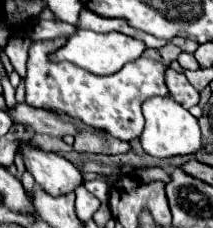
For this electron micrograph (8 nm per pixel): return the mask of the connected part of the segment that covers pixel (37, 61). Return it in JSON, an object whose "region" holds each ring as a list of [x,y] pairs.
{"region":[[[65,37],[31,43],[29,61],[27,61],[27,77],[25,77],[25,87],[27,87],[25,101],[33,107],[53,109],[53,111],[79,117],[83,119],[83,123],[105,129],[123,141],[131,141],[139,137],[143,131],[143,113],[141,113],[143,101],[153,95],[169,93],[165,85],[167,67],[159,61],[139,57],[137,61],[127,63],[115,75],[97,77],[73,63],[51,63],[47,59],[47,53],[53,51],[53,47],[61,47],[61,43],[65,43]]]}

